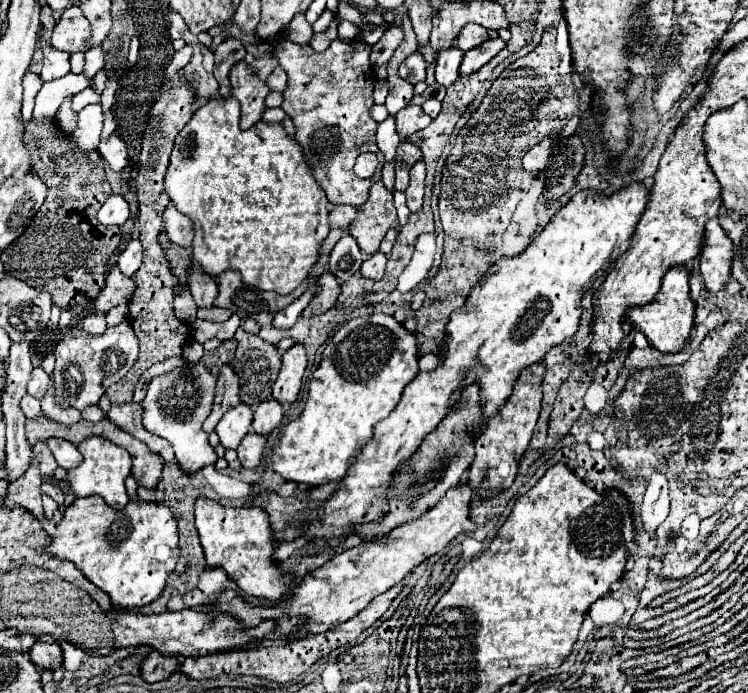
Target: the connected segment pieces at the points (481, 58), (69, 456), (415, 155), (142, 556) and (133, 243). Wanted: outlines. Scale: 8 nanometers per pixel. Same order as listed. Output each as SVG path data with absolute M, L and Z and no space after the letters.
M494 38L494 40L486 40L484 44L480 44L474 50L468 50L464 54L462 66L460 66L460 76L470 76L474 72L478 72L484 64L488 64L502 48L506 46L506 42L502 38Z
M50 438L46 440L50 452L54 454L56 462L60 468L76 468L78 464L82 464L82 454L78 452L78 448L74 444L70 444L68 440L62 440L62 438Z
M402 142L398 146L398 156L396 156L396 190L406 192L408 188L408 172L416 164L416 160L422 158L422 152L418 146L410 142Z
M86 496L76 498L64 512L60 524L56 526L56 534L52 536L50 544L44 548L44 552L60 558L70 560L74 566L100 590L104 590L112 604L116 608L138 608L154 602L164 586L168 576L174 572L174 566L178 562L180 550L178 550L178 532L176 532L176 518L166 506L154 504L154 502L128 502L126 508L114 510L110 508L100 496Z
M130 240L128 246L118 256L118 268L126 276L132 276L140 268L140 264L142 264L142 244L140 240Z

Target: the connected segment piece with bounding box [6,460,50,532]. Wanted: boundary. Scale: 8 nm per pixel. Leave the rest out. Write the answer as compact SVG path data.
M32 460L30 468L24 472L22 478L18 478L16 482L12 482L8 486L8 500L26 508L28 512L32 512L32 516L50 532L50 522L44 516L44 508L42 508L42 490L40 490L40 470L38 470L38 460Z

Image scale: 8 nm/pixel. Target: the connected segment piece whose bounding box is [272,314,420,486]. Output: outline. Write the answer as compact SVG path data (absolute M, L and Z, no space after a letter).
M372 314L346 322L324 348L322 362L312 374L306 406L300 418L286 426L284 436L272 454L272 468L282 474L284 480L302 482L308 486L320 486L330 480L342 480L356 456L360 456L362 448L372 440L374 426L396 408L406 384L410 384L418 372L420 370L416 334L406 330L404 324L398 324L394 316Z

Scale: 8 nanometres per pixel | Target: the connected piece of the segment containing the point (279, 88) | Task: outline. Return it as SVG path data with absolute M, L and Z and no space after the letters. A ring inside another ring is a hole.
M276 66L274 72L268 76L266 84L268 84L268 88L274 90L274 92L284 92L284 88L286 88L286 72L284 72L280 66Z

